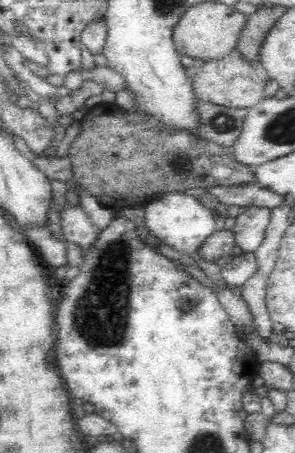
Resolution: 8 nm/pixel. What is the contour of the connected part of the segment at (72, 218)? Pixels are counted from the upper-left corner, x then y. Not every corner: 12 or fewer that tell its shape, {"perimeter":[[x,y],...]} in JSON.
{"perimeter":[[80,205],[68,206],[60,217],[66,242],[84,254],[101,230]]}

